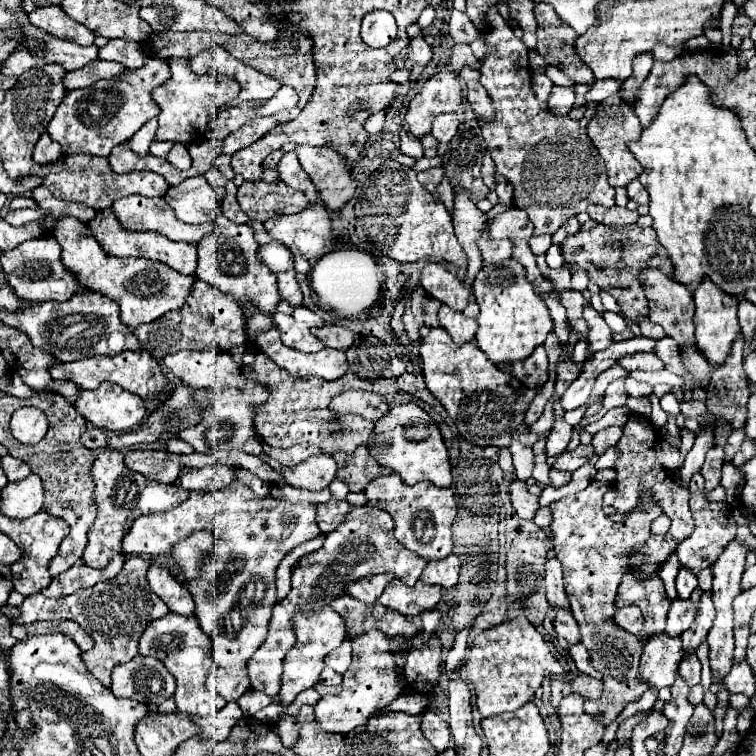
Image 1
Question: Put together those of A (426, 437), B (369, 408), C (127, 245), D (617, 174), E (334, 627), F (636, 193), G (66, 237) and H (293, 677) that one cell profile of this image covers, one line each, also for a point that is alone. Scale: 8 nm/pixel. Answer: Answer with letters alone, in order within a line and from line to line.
A
B
C
D
E H
F
G

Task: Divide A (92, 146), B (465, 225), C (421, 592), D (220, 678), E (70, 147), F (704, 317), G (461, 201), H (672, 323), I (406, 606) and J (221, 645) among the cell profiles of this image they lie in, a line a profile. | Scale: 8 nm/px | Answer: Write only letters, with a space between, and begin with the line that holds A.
A E
B G
C I
D J
F
H

